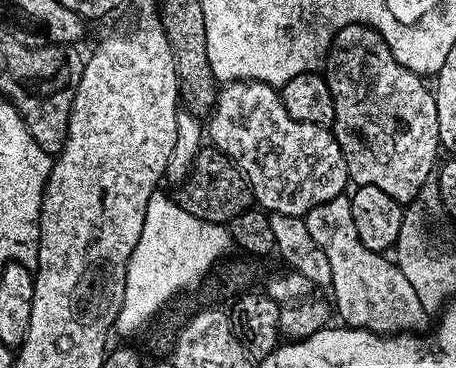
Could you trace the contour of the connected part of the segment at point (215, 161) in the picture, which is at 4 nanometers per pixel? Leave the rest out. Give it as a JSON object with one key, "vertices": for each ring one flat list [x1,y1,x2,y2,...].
{"vertices":[[201,147,185,181,175,186,174,199,182,211,190,211,194,219,206,219,215,225,232,221,234,215,253,204,252,191,240,168,215,147]]}

